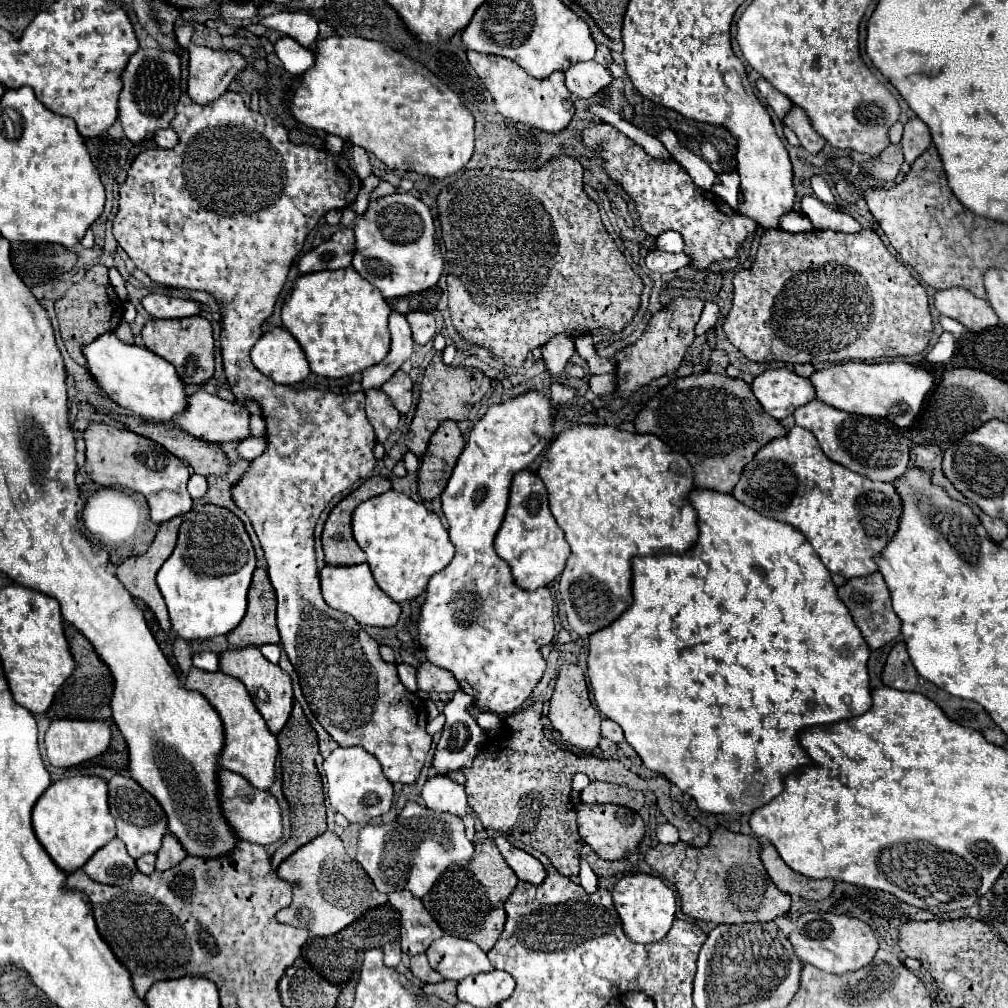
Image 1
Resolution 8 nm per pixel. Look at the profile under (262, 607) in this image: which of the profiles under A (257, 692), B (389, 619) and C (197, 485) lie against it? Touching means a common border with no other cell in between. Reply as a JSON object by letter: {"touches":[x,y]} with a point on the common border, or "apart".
{"A":{"touches":[247,646]},"B":"apart","C":"apart"}

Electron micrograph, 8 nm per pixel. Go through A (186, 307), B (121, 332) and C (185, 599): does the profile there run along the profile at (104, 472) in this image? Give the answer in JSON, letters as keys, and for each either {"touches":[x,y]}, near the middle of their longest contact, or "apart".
{"A":"apart","B":"apart","C":{"touches":[189,509]}}

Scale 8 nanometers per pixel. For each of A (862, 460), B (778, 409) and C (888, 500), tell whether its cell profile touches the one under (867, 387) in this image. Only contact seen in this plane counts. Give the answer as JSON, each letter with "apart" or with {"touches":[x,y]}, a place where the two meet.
{"A":{"touches":[846,410]},"B":{"touches":[813,386]},"C":"apart"}

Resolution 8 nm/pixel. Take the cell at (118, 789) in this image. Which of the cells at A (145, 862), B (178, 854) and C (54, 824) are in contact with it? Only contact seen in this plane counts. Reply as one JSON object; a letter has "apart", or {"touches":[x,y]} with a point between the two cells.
{"A":{"touches":[144,854]},"B":{"touches":[161,842]},"C":{"touches":[109,809]}}

